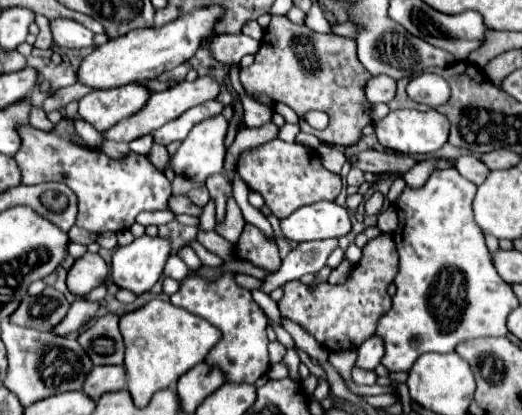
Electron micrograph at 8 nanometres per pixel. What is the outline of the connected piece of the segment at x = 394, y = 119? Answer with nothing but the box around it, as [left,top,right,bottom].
[374,110,448,154]

